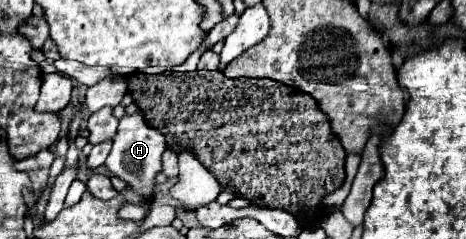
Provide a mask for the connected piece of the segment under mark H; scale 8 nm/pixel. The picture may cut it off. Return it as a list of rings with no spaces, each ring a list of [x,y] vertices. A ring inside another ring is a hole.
[[[138,113],[124,115],[118,125],[116,139],[112,143],[112,151],[106,159],[106,167],[112,175],[126,181],[142,201],[152,201],[156,195],[156,175],[162,169],[162,153],[166,151],[166,139],[160,131],[146,125],[146,119]]]

